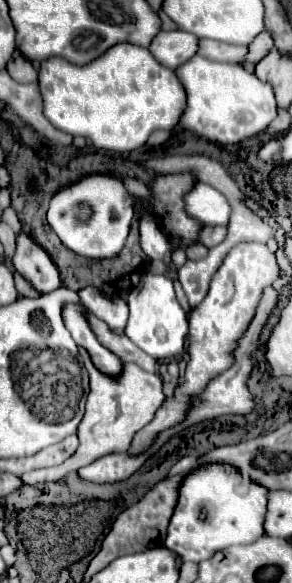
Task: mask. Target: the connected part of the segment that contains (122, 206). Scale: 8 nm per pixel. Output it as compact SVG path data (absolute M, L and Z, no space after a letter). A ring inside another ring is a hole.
M91 174L71 186L61 188L51 198L51 206L47 212L49 226L61 238L61 242L75 254L89 259L113 258L119 254L127 240L131 218L133 218L133 196L125 190L121 180L105 174ZM81 204L89 206L91 210L87 220L83 220L77 214L77 208Z

